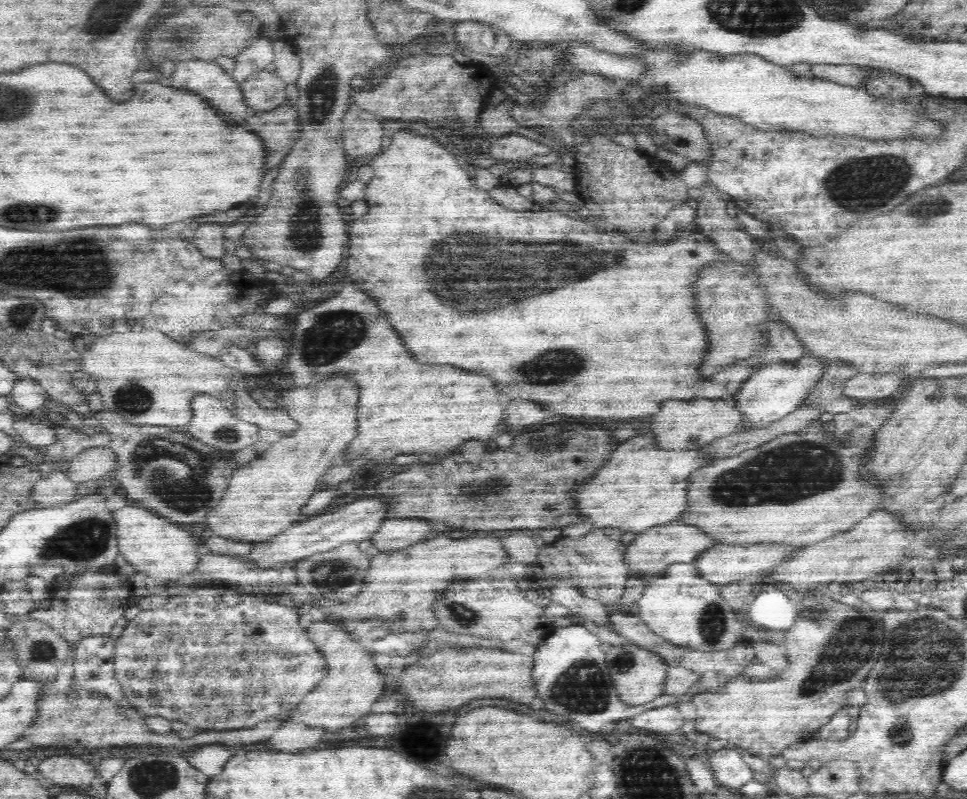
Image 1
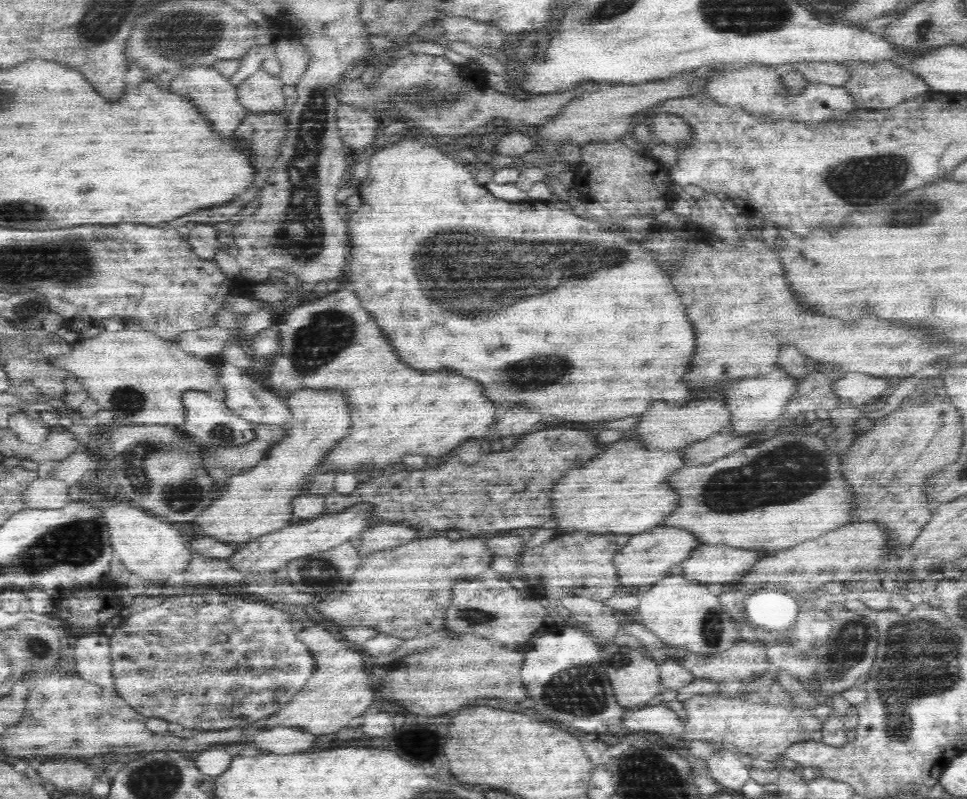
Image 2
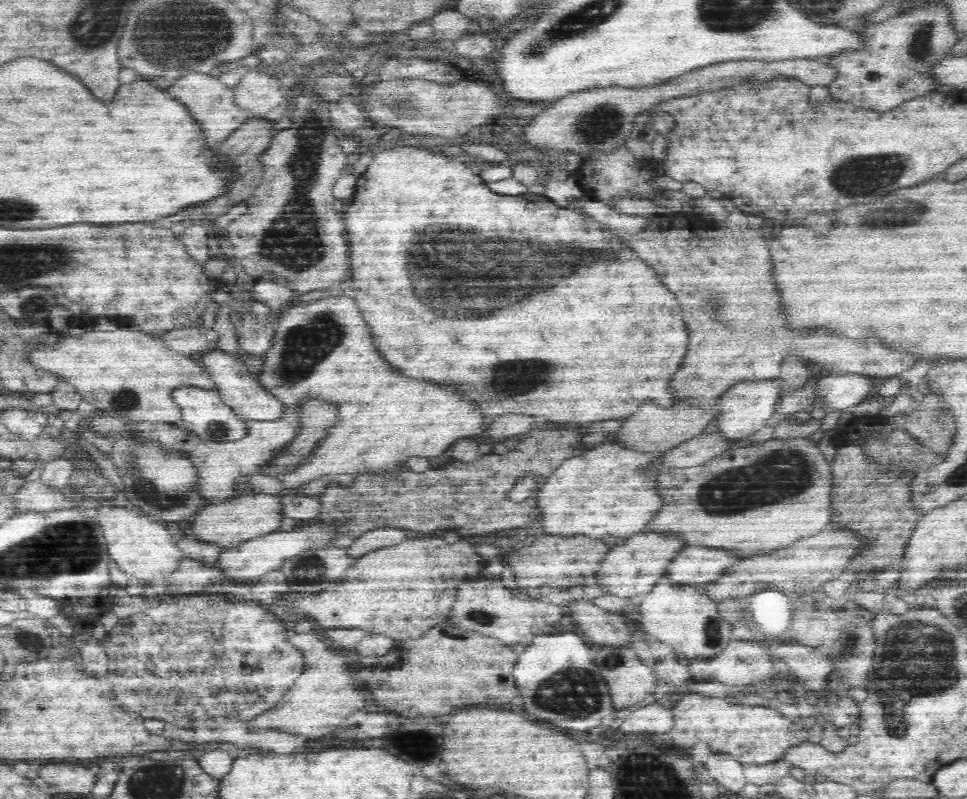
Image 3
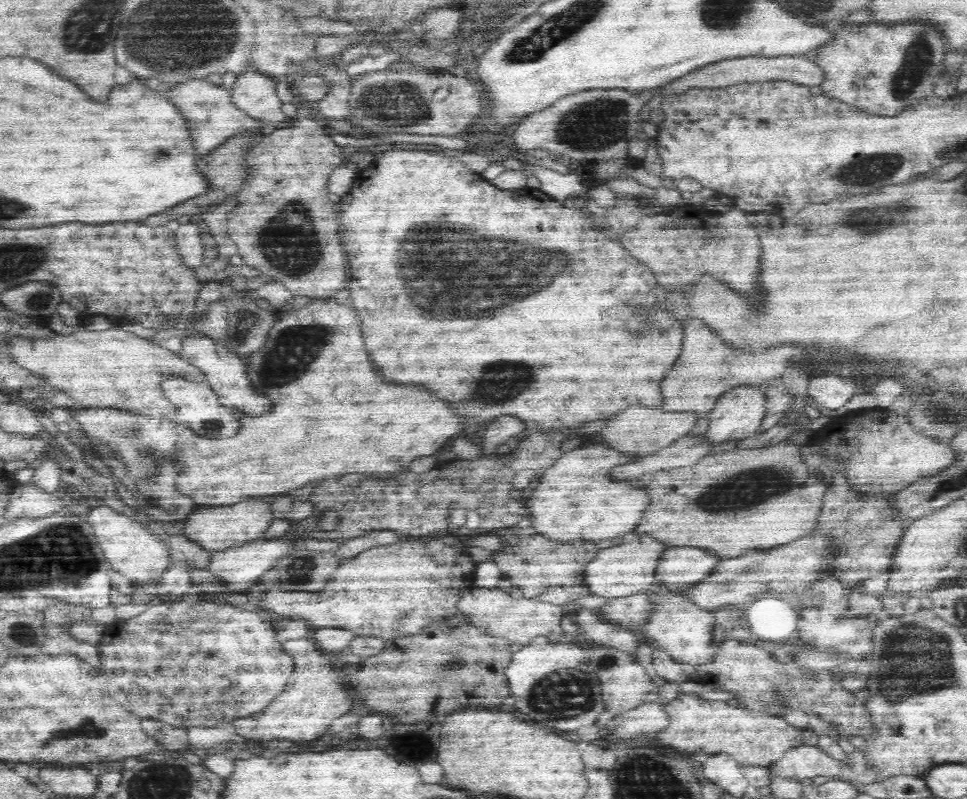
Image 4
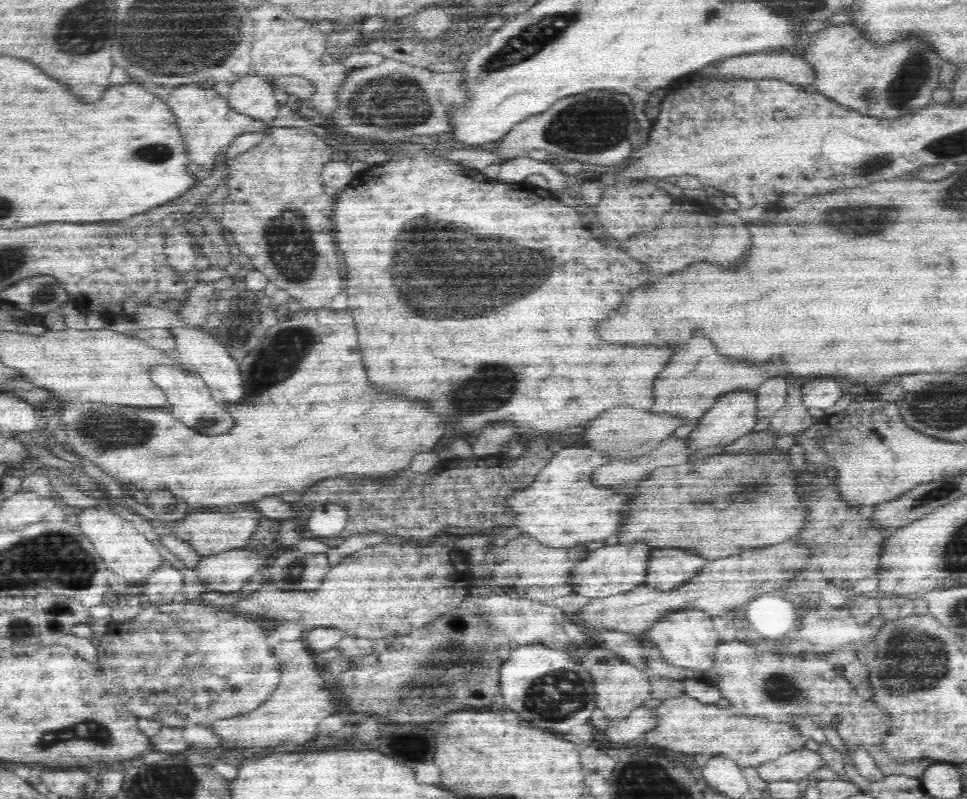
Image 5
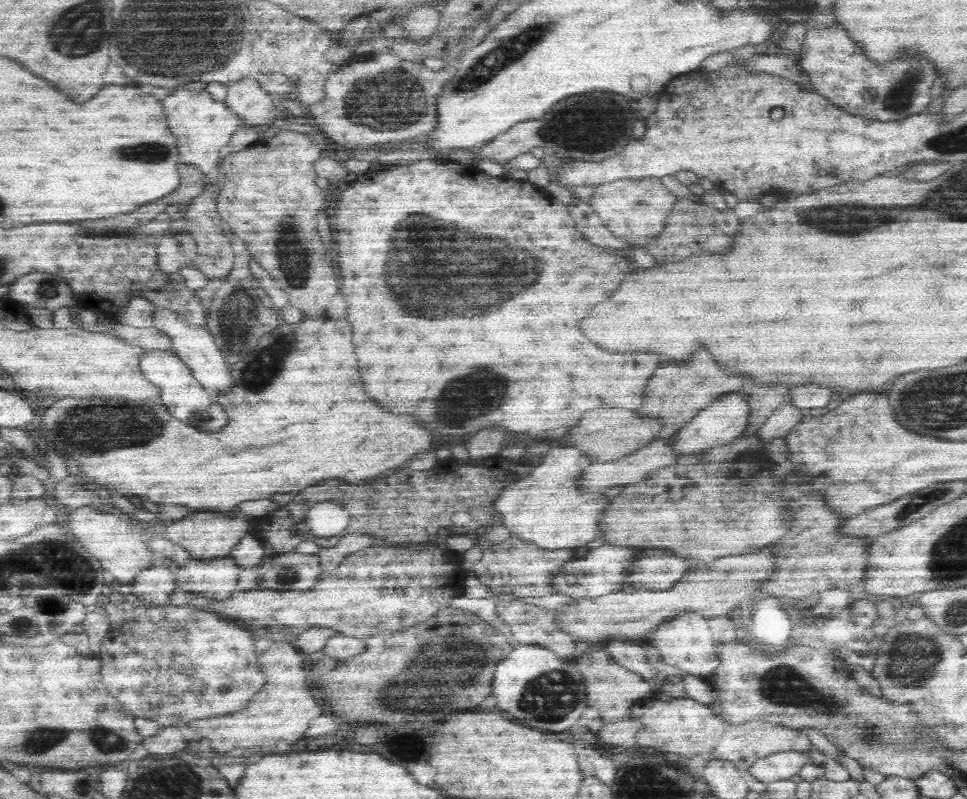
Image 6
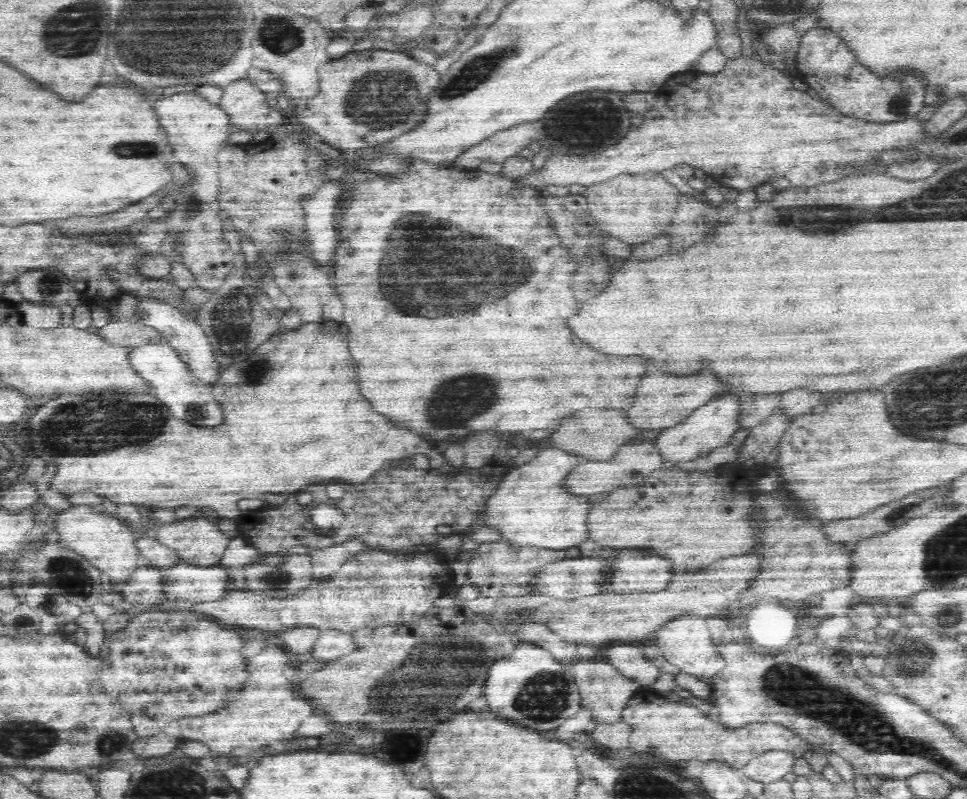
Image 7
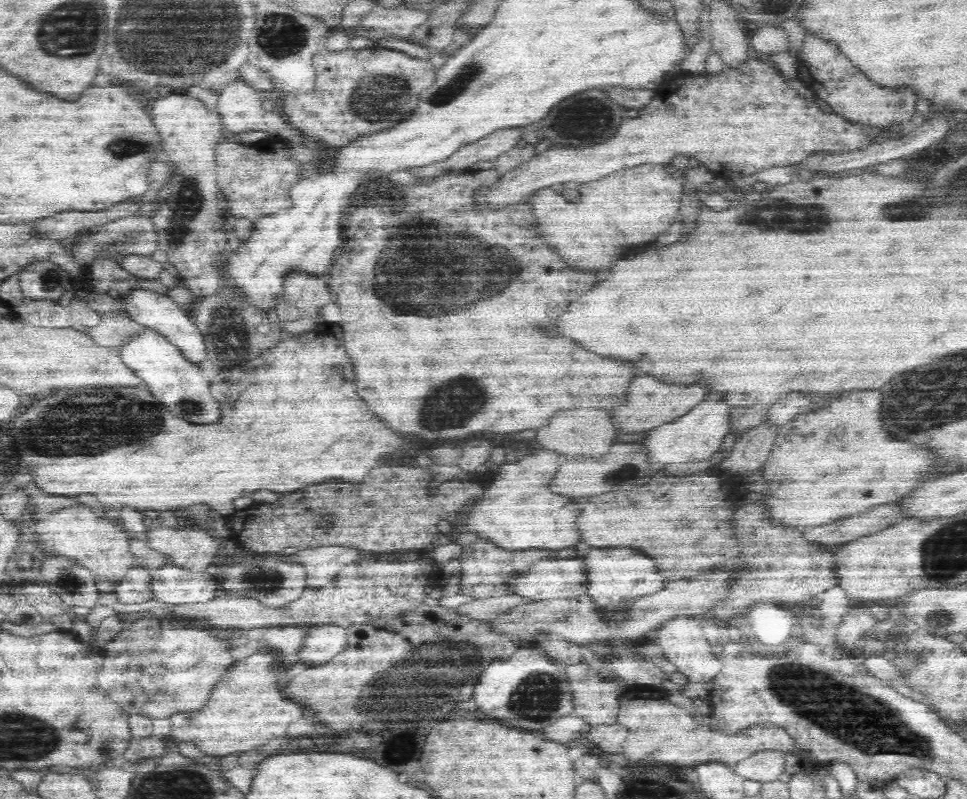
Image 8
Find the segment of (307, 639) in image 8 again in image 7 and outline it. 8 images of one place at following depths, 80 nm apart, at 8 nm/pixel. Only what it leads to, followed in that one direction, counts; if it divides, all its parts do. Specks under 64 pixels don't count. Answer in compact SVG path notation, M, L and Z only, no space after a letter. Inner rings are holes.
M330 628L318 630L318 638L310 648L311 658L316 660L323 660L323 662L330 663L344 654L348 654L352 650L352 639L346 632L342 630L330 630Z

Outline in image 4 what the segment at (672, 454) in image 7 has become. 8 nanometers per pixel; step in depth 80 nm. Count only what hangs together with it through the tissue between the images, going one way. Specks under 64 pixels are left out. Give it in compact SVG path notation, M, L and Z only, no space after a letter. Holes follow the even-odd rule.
M740 386L736 390L730 390L724 394L716 406L712 407L708 418L708 428L706 432L700 434L700 439L706 441L708 445L714 446L730 440L740 440L748 438L760 430L761 420L764 418L764 393L761 387Z

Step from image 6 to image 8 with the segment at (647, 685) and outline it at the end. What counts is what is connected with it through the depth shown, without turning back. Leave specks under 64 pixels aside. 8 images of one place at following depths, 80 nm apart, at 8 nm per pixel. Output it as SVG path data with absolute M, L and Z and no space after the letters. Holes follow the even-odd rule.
M586 664L565 668L572 694L572 713L593 726L614 724L618 712L618 696L626 684L602 682Z

